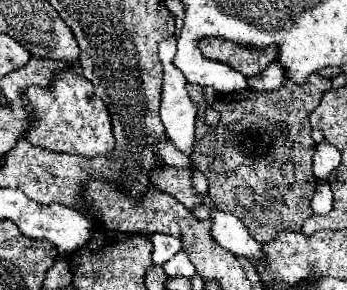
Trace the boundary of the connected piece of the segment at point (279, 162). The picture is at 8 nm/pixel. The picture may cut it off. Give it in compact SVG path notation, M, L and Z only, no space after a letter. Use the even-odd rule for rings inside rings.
M311 73L305 85L283 85L277 91L269 93L253 93L245 89L241 93L219 95L219 101L207 103L201 85L187 83L187 91L191 99L197 103L197 129L195 129L195 149L193 161L209 179L209 195L217 209L233 213L243 221L249 235L259 241L273 241L281 231L301 231L303 221L313 215L311 197L317 187L317 179L311 171L311 155L315 151L315 141L311 137L309 115L319 105L325 91L331 89L331 81L321 77L319 73ZM213 109L221 115L221 123L217 127L209 127L205 123L205 111Z

